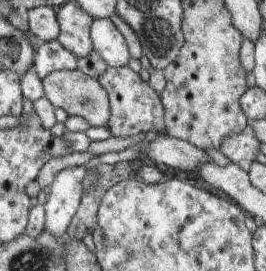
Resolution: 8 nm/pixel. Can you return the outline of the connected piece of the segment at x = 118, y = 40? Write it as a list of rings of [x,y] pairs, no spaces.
[[[108,18],[94,20],[94,50],[112,68],[122,68],[130,62],[129,45],[120,29]]]

